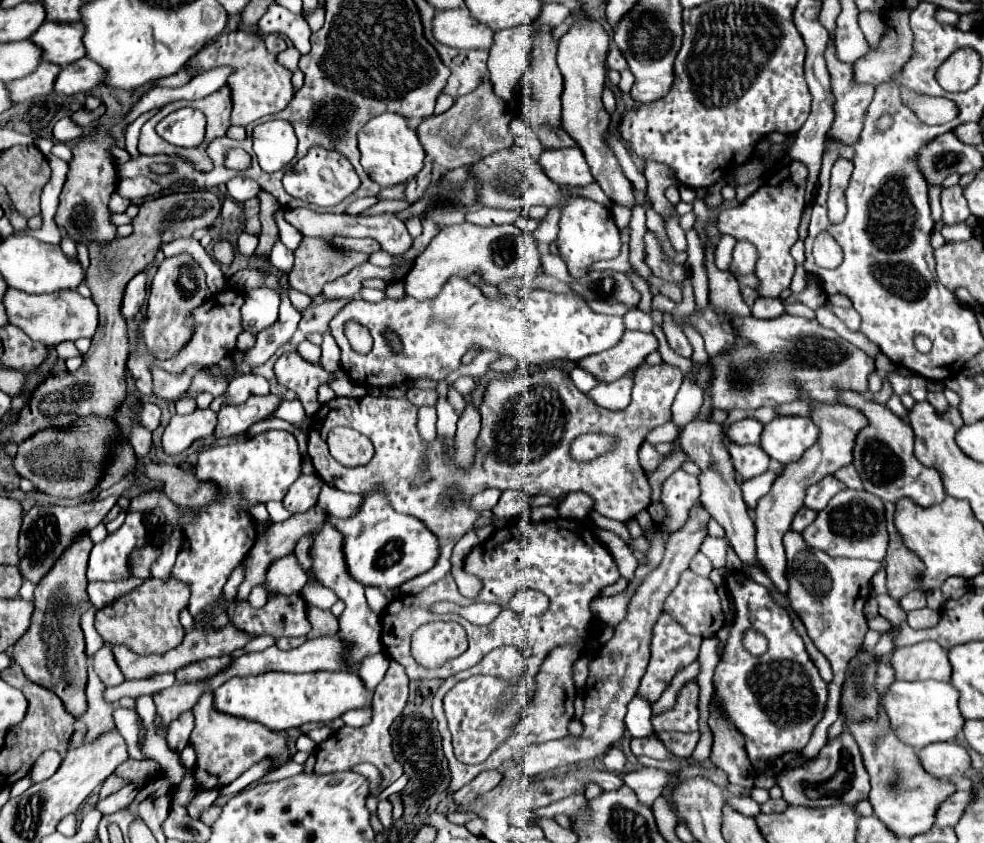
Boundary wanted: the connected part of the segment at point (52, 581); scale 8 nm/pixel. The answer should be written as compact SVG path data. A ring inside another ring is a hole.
M80 533L70 547L56 559L52 569L40 579L34 591L34 615L28 631L22 639L16 641L12 651L12 661L20 665L24 675L40 683L42 687L56 693L68 713L78 717L86 711L86 653L84 653L84 635L80 629L80 615L92 605L86 595L86 565L88 553L92 549L92 539L88 533Z

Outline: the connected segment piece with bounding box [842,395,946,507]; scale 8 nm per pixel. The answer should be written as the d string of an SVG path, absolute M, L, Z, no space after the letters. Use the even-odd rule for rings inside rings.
M844 395L842 403L864 409L864 413L870 419L870 425L858 435L854 447L854 467L868 493L892 503L896 503L902 497L908 497L920 507L930 507L946 499L946 491L942 487L938 471L922 465L914 457L914 431L910 423L896 417L892 411L888 411L888 407L872 403L870 395Z

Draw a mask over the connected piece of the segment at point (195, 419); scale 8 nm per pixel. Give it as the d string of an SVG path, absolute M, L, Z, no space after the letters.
M196 409L190 415L174 415L162 435L162 451L166 455L180 455L194 441L210 437L216 427L216 413L210 409Z

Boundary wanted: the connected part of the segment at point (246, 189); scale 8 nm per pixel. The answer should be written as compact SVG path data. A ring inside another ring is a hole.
M236 177L231 179L226 184L227 195L230 196L234 201L244 203L246 199L250 199L254 193L260 191L258 183L248 179L248 177Z

